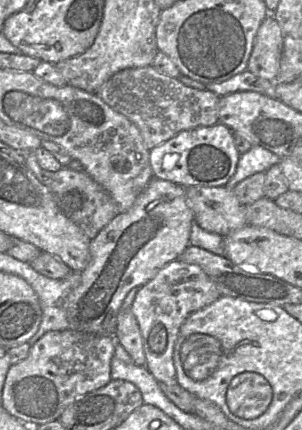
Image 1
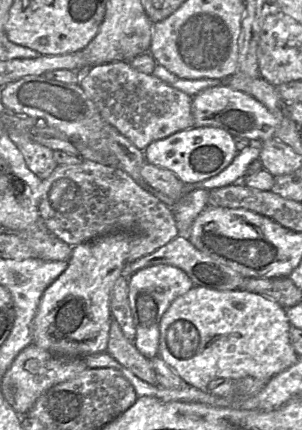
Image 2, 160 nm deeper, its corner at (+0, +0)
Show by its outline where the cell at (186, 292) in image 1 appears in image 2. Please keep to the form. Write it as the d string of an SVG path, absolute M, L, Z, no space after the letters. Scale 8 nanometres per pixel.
M154 265L138 270L128 278L129 304L136 329L134 344L147 359L158 355L160 322L171 303L187 293L194 284L180 268L171 265Z

